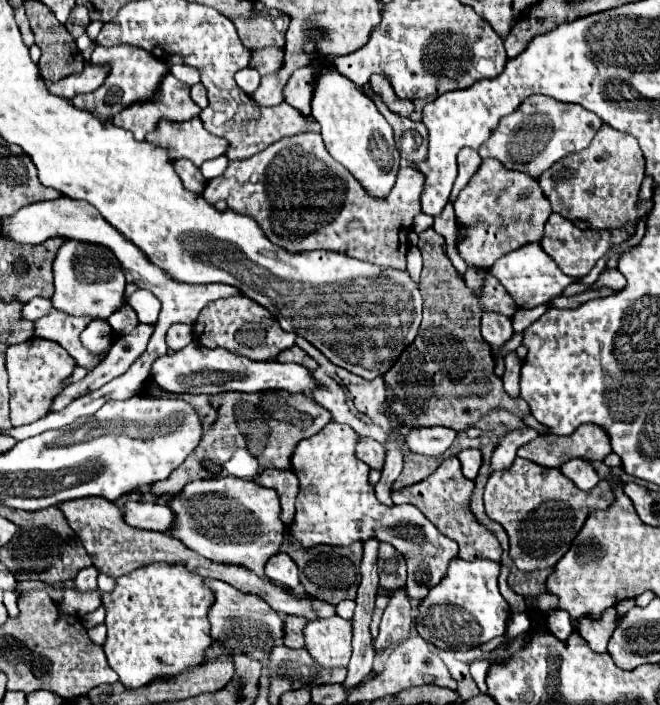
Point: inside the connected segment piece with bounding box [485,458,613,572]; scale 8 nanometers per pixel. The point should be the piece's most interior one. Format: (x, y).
(541, 510)

